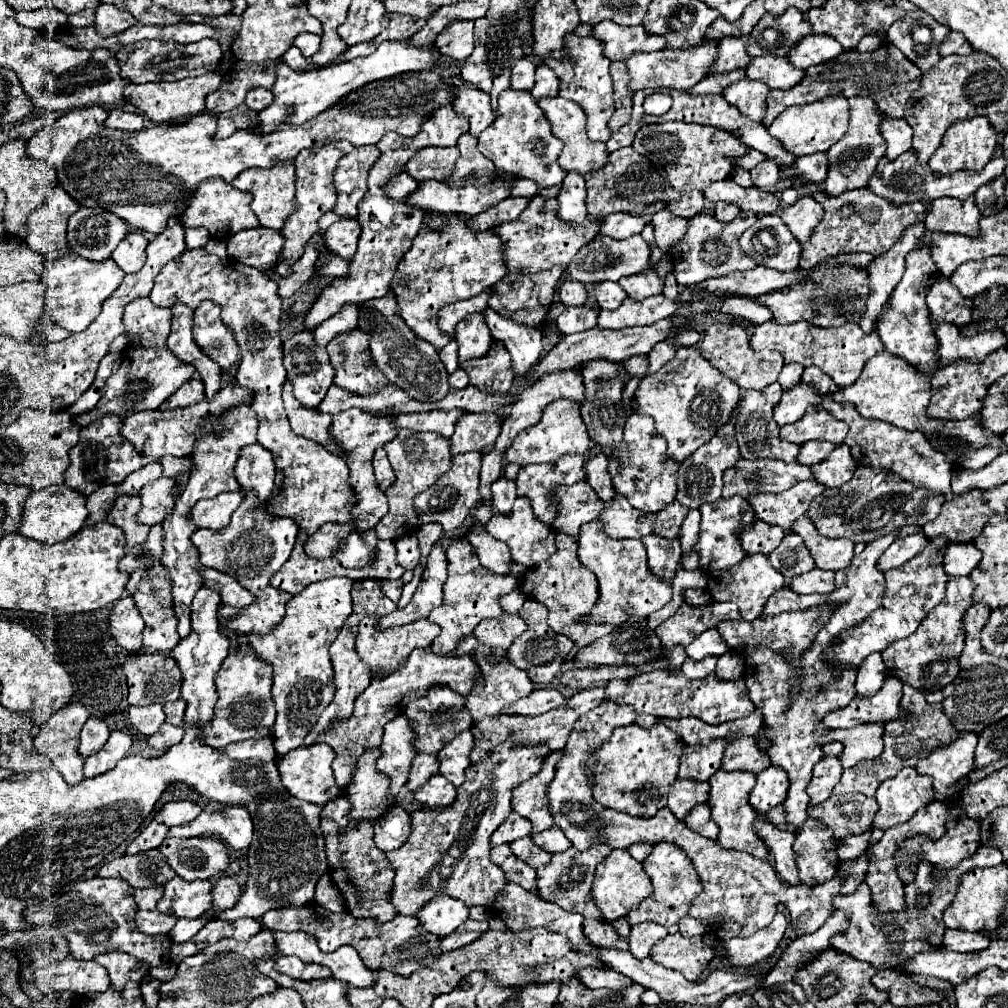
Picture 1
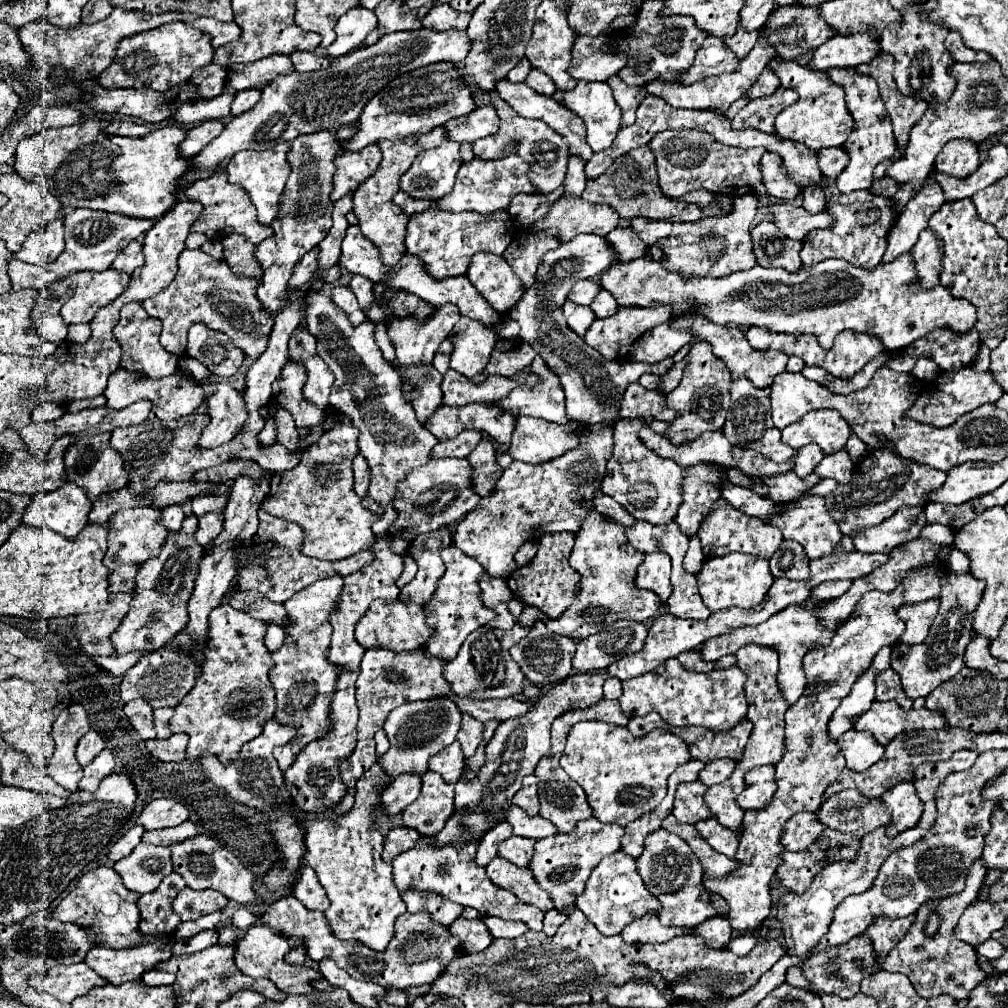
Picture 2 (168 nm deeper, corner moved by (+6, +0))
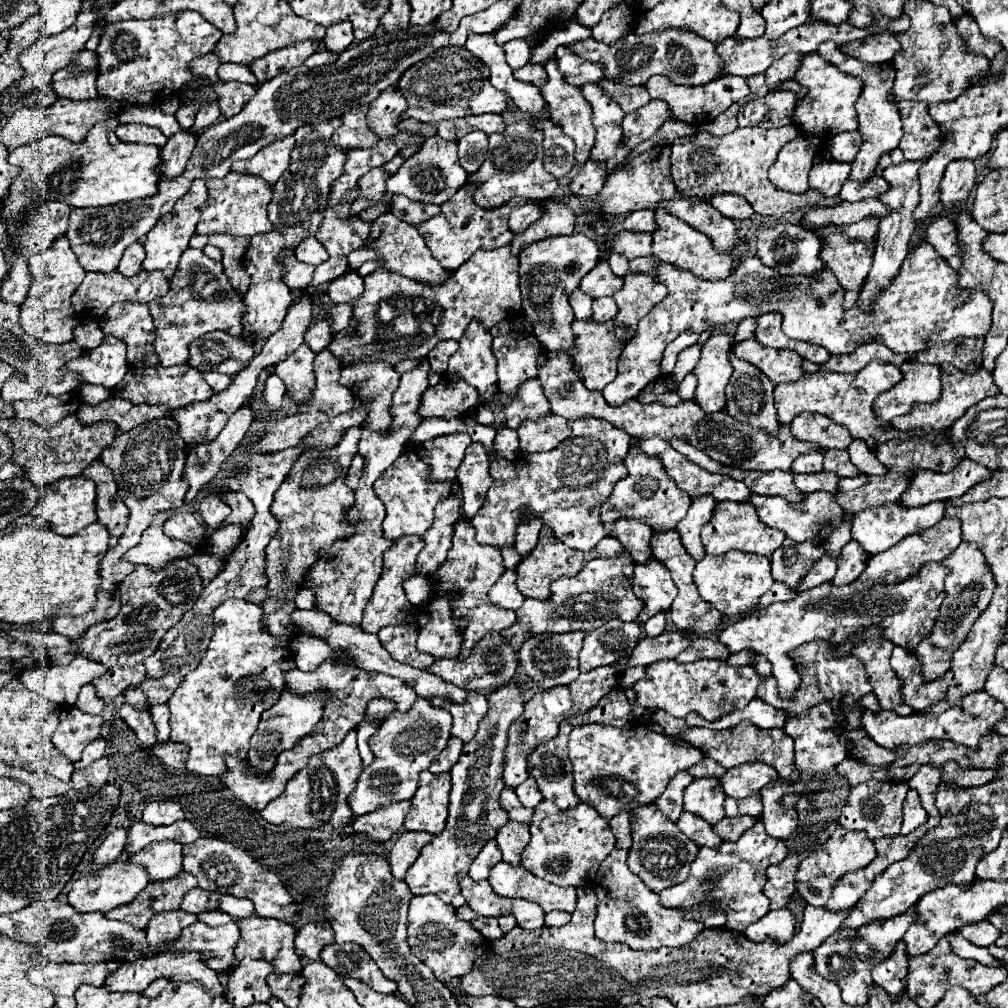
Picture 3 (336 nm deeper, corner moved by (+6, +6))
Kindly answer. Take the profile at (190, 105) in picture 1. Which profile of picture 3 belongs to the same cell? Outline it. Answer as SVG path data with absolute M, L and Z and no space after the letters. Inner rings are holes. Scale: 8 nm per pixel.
M76 66L62 68L52 76L52 88L60 98L70 100L100 98L96 90L96 70L82 70Z

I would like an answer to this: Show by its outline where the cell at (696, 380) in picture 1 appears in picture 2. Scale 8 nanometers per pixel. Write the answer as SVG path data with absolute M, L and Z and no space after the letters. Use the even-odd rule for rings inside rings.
M694 342L688 356L686 356L686 368L684 376L670 394L666 394L666 408L676 410L678 416L672 422L652 420L650 428L664 438L668 438L672 444L680 446L686 442L692 442L696 436L712 430L722 430L728 408L730 408L730 376L724 372L724 364L712 356L712 350L704 342Z

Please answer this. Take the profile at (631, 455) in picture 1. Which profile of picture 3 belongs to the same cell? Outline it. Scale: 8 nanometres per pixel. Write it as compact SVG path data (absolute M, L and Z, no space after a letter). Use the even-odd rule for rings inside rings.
M630 448L626 466L630 472L628 478L620 480L614 486L614 492L608 496L608 502L604 502L600 508L600 518L606 528L606 534L614 536L612 524L620 518L630 518L630 520L648 524L654 532L674 530L676 524L684 518L684 514L690 508L692 500L688 498L688 494L684 494L682 490L676 490L676 484L672 484L672 480L666 478L664 470L660 470L660 462L656 462L656 458L644 458L644 454L636 454L636 450Z

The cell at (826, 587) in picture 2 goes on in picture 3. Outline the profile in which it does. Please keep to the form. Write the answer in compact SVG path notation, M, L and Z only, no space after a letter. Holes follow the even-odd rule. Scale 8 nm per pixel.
M850 540L842 548L842 554L838 558L838 572L832 582L836 582L836 586L852 584L864 572L868 558L870 556L866 554L866 550L862 550L862 546L856 540Z

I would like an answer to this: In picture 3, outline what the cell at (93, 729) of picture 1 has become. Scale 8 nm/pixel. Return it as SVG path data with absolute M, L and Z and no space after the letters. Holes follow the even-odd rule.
M98 738L96 742L90 742L84 748L82 758L74 764L74 768L86 768L86 766L90 766L92 762L96 762L96 760L100 760L104 756L106 756L106 742L104 742L104 738Z

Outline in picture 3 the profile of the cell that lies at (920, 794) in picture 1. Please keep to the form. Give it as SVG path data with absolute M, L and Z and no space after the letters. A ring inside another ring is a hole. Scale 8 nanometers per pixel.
M910 790L906 800L904 800L904 822L902 822L902 834L910 834L912 830L916 830L918 826L922 826L926 822L926 810L920 804L918 792Z

